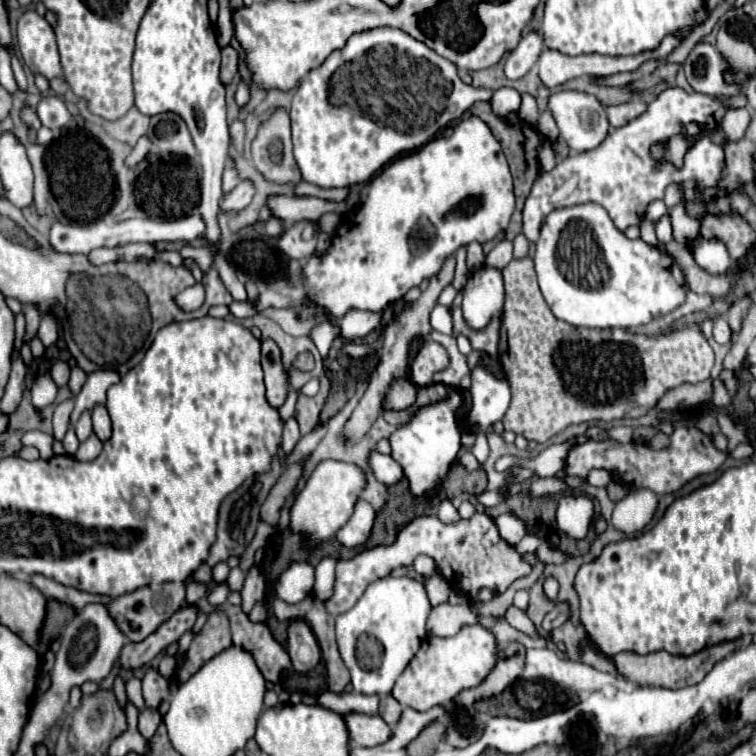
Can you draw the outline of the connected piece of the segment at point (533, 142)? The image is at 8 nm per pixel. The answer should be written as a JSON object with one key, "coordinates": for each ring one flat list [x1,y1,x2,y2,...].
{"coordinates":[[477,103,477,105,473,105,471,115,479,117,481,121,485,121,485,123,489,125,491,133,493,133,495,139,501,143,503,153,505,153,505,157,507,157,507,161,509,161,509,167,511,167,511,173,513,173,513,181,515,181,517,207,515,207,515,213,513,213,513,217,511,217,509,227,505,229,505,233,507,233,507,239,513,239,515,235,521,233,521,209,523,209,525,197,527,197,527,193,529,193,529,189,531,189,529,185,531,185,531,183,537,179,537,175,539,175,539,161,537,161,537,159,539,159,539,149,541,149,541,145,543,145,543,137,541,137,535,129,531,129,531,127,525,127,525,129,519,127,519,131,517,131,517,125,515,125,515,123,507,123,507,119,493,115,489,103]]}

